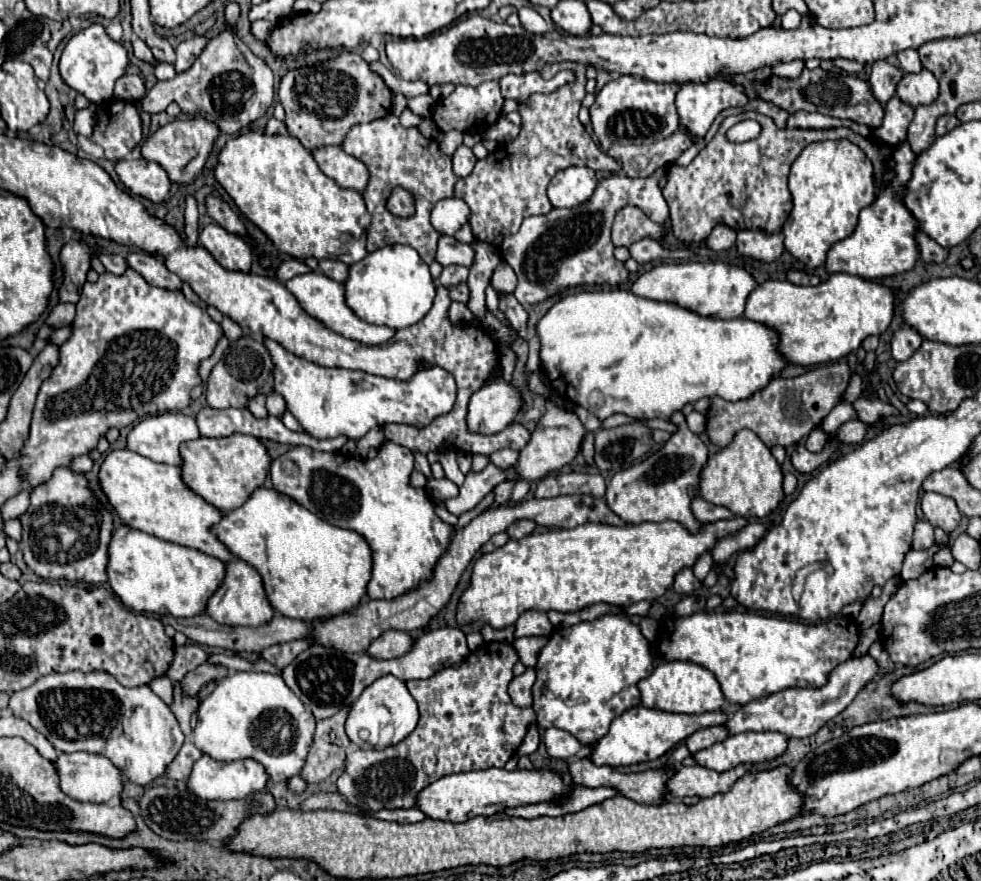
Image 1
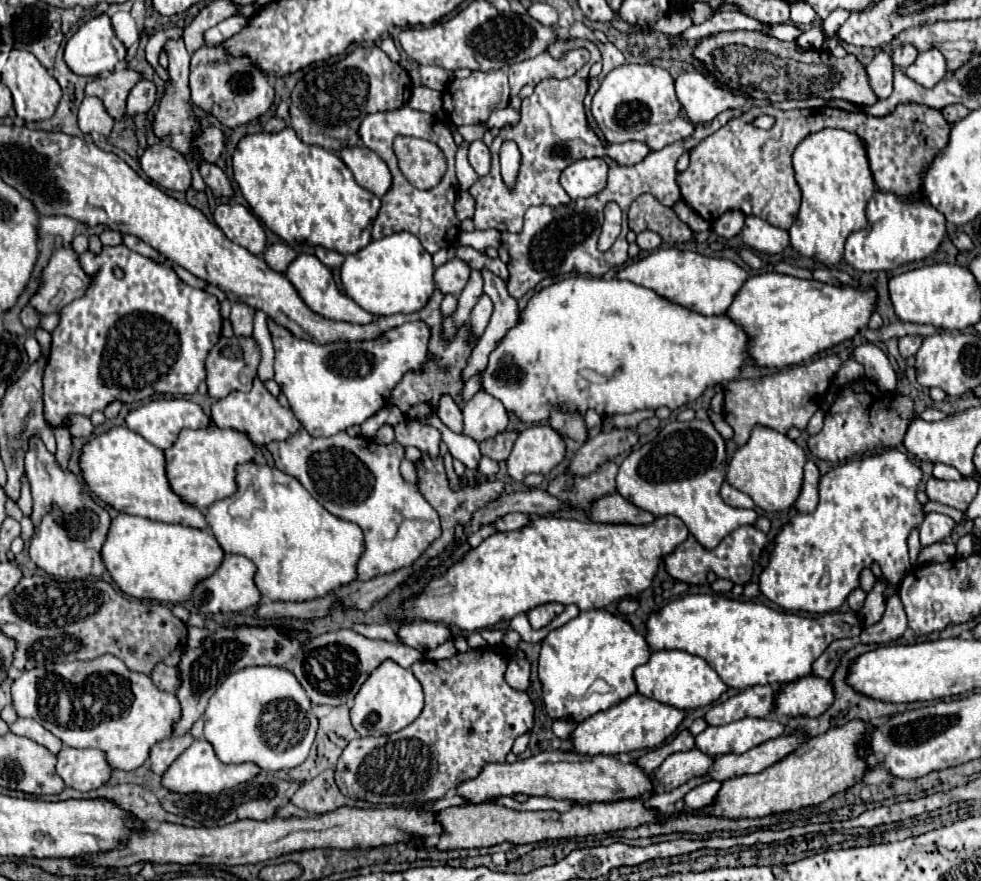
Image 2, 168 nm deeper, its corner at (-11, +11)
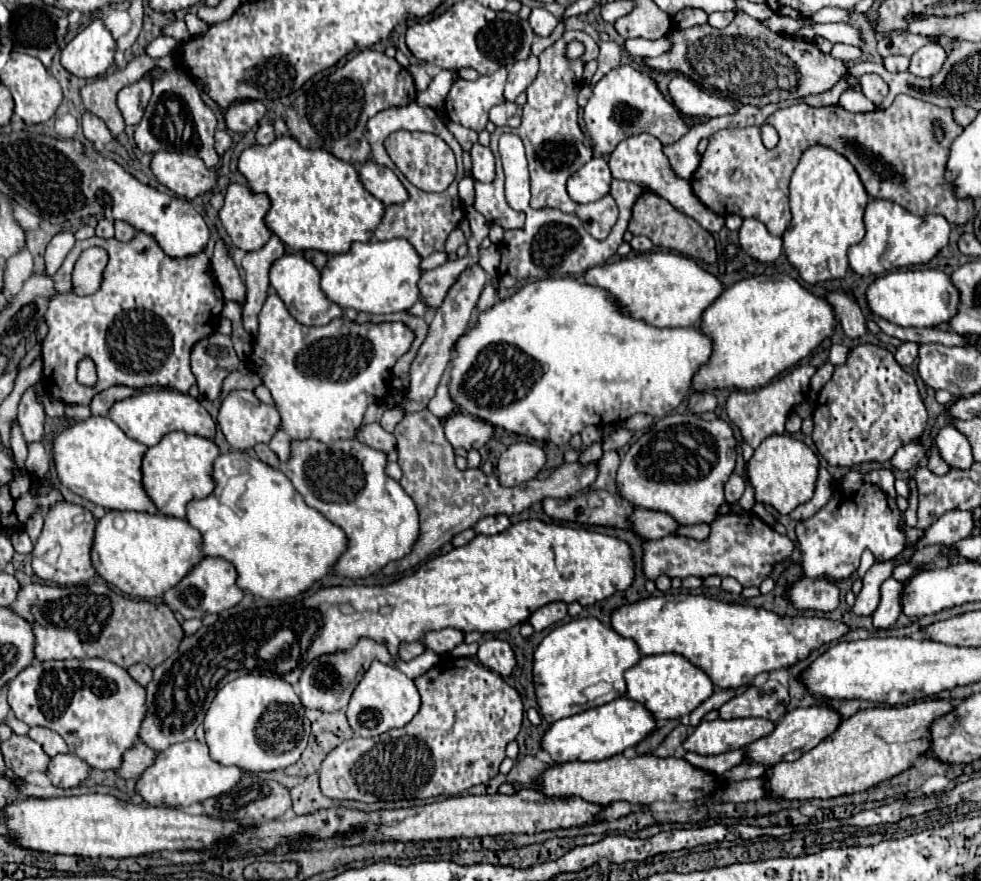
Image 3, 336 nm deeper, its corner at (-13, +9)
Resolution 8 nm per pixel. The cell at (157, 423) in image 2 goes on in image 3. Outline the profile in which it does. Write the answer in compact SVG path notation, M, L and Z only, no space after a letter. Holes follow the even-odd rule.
M150 390L150 392L140 392L134 394L126 400L116 402L110 408L108 414L130 438L146 444L146 446L154 446L158 444L158 440L162 440L162 436L166 432L186 432L186 434L198 434L204 438L214 438L216 432L216 424L212 420L212 416L206 412L206 408L200 406L200 402L188 394L182 392L172 392L172 390Z

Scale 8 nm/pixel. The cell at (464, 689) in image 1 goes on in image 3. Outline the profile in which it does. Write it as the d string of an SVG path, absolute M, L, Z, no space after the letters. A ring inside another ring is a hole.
M446 658L442 662L438 662L434 668L430 668L426 674L418 676L414 680L420 696L422 696L422 706L420 706L420 712L412 718L412 722L408 722L404 728L398 728L398 730L392 730L392 732L386 732L382 736L374 736L374 738L352 738L352 740L346 740L342 742L340 746L336 746L322 762L322 768L320 768L320 788L322 788L322 794L328 796L328 798L338 798L338 800L358 800L358 802L382 802L382 800L414 800L414 798L432 798L432 796L456 796L476 784L482 784L482 782L488 782L490 778L494 778L498 772L500 772L500 764L502 760L506 758L506 746L508 742L516 740L520 728L522 728L522 718L524 718L524 704L522 704L522 698L520 694L506 684L506 680L502 676L498 676L496 672L492 672L490 668L478 664L474 658Z

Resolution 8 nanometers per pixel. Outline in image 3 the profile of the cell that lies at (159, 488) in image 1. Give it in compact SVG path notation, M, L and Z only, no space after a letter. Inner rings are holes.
M90 416L84 422L60 432L54 440L54 464L60 482L74 494L106 508L106 510L134 510L156 514L158 508L146 494L142 484L142 456L146 446L126 436L110 418Z

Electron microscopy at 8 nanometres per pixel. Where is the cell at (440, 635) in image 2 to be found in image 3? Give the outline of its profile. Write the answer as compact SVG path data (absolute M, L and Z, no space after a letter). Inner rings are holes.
M444 628L444 630L430 630L424 634L422 642L426 648L434 650L436 654L446 654L452 652L458 644L462 644L464 634L454 628Z

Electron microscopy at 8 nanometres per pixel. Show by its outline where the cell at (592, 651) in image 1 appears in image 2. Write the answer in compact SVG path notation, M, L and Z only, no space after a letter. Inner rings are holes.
M606 610L580 612L576 618L572 618L564 626L550 630L548 636L542 640L540 658L538 658L538 678L542 682L542 698L544 698L548 716L552 720L570 718L574 722L582 722L592 714L622 702L624 698L636 692L632 670L648 662L648 658L650 658L650 650L648 650L648 644L644 642L644 636L634 632L628 622L624 622L622 618Z

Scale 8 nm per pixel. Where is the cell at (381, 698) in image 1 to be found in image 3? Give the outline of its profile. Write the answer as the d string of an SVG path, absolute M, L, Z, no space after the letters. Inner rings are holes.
M374 662L366 670L358 688L354 690L346 716L356 736L378 736L388 730L406 726L418 714L418 710L420 710L420 694L418 688L414 686L414 680L402 674L396 666Z

